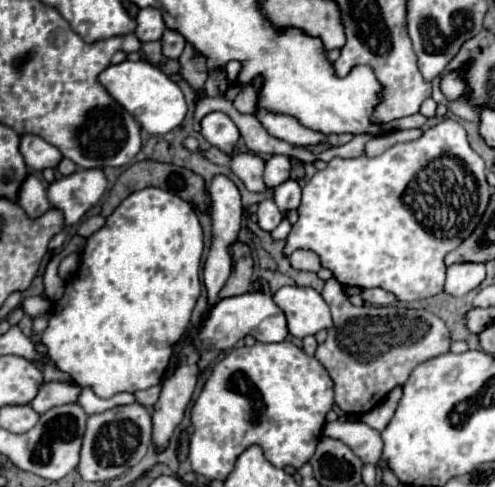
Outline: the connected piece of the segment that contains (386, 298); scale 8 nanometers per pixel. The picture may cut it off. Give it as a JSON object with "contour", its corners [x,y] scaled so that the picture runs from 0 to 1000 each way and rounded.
{"contour":[[[760,589],[760,593],[731,593],[727,598],[727,610],[739,622],[747,622],[747,626],[792,626],[800,618],[800,610],[792,602],[776,598],[768,589]]]}

